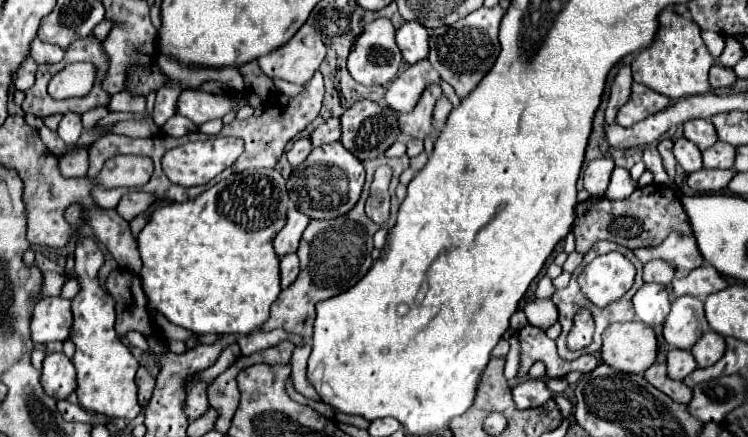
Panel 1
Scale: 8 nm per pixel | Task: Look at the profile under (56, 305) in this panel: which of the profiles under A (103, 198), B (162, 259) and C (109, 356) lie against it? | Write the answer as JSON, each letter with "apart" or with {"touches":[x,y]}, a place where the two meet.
{"A":"apart","B":"apart","C":{"touches":[72,319]}}

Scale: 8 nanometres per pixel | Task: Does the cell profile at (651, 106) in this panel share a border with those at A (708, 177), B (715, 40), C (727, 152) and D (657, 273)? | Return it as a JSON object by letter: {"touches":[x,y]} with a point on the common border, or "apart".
{"A":"apart","B":"apart","C":"apart","D":"apart"}

